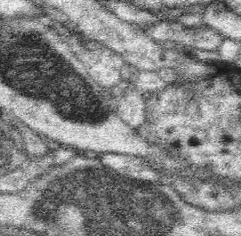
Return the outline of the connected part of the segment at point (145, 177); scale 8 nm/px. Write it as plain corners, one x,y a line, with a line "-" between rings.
110,153
98,156
98,158
106,168
131,180
144,183
164,181
164,178
149,167
145,160
137,156

